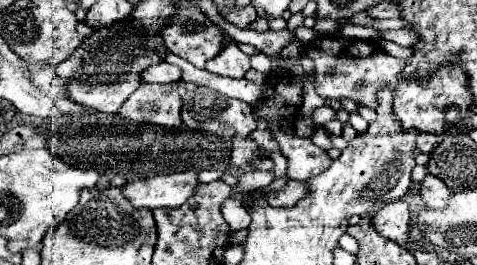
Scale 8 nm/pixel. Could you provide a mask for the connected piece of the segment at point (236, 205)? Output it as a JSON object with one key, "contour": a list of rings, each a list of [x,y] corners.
{"contour":[[[227,198],[227,200],[223,202],[221,214],[223,214],[225,220],[229,222],[231,234],[237,234],[241,228],[247,228],[249,222],[251,222],[249,210],[247,210],[241,202],[237,202],[237,200],[233,200],[233,198]]]}

